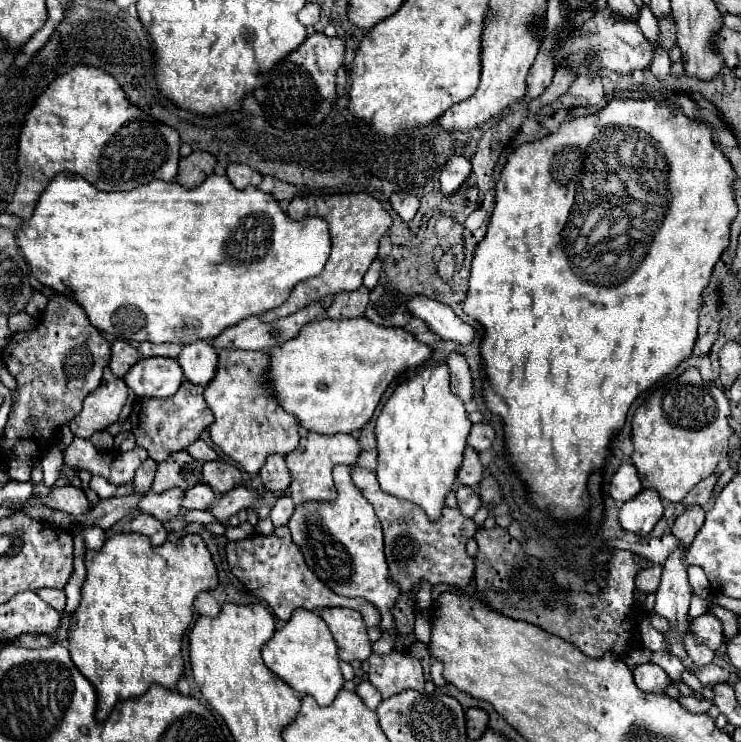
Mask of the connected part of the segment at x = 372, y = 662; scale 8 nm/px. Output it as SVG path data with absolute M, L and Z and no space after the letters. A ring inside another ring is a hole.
M393 649L387 655L373 653L369 657L369 681L383 699L403 693L405 689L423 691L423 669L419 659L407 649Z

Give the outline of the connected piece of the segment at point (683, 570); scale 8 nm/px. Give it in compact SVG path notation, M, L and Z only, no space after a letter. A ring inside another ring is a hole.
M675 549L665 567L663 567L663 577L661 585L655 593L655 613L669 619L671 625L677 629L673 637L667 637L667 643L671 645L669 653L677 655L679 659L687 659L687 653L681 645L681 635L685 631L685 625L689 621L689 601L693 595L691 583L687 579L687 563L685 563L685 549Z

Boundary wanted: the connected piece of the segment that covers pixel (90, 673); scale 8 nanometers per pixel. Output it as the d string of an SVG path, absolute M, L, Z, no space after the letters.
M117 533L117 535L111 535L105 545L99 549L99 551L87 551L85 555L85 565L87 565L87 581L81 589L81 603L79 607L71 613L71 625L69 625L69 653L71 653L71 659L73 663L77 665L77 669L93 683L95 691L97 691L97 721L105 721L109 717L109 713L113 711L113 707L119 703L119 701L125 701L125 699L133 699L133 697L139 697L143 695L153 683L159 683L167 689L175 689L175 683L177 679L181 677L183 673L183 657L181 657L181 639L183 639L183 633L187 631L191 619L193 619L193 601L197 597L197 593L201 591L209 591L217 585L217 569L215 569L215 563L211 559L211 553L203 541L203 537L199 535L185 535L181 537L177 543L171 543L171 541L165 541L165 545L159 545L159 547L153 547L149 545L149 537L141 537L141 533Z

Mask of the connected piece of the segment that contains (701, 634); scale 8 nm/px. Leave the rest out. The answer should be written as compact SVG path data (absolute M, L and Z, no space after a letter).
M711 613L693 619L693 631L695 631L697 637L699 637L703 643L707 643L713 651L717 651L717 649L721 647L721 643L723 643L723 625L721 625L721 621L719 621L715 615L711 615Z

